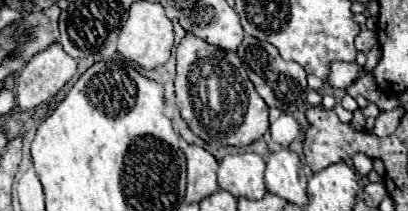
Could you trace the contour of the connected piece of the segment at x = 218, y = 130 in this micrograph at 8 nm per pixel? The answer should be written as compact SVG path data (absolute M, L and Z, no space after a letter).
M187 34L177 46L175 58L177 108L195 136L203 138L207 144L217 142L221 146L247 146L265 136L269 130L269 108L265 100L257 96L235 52L227 54L205 40Z

